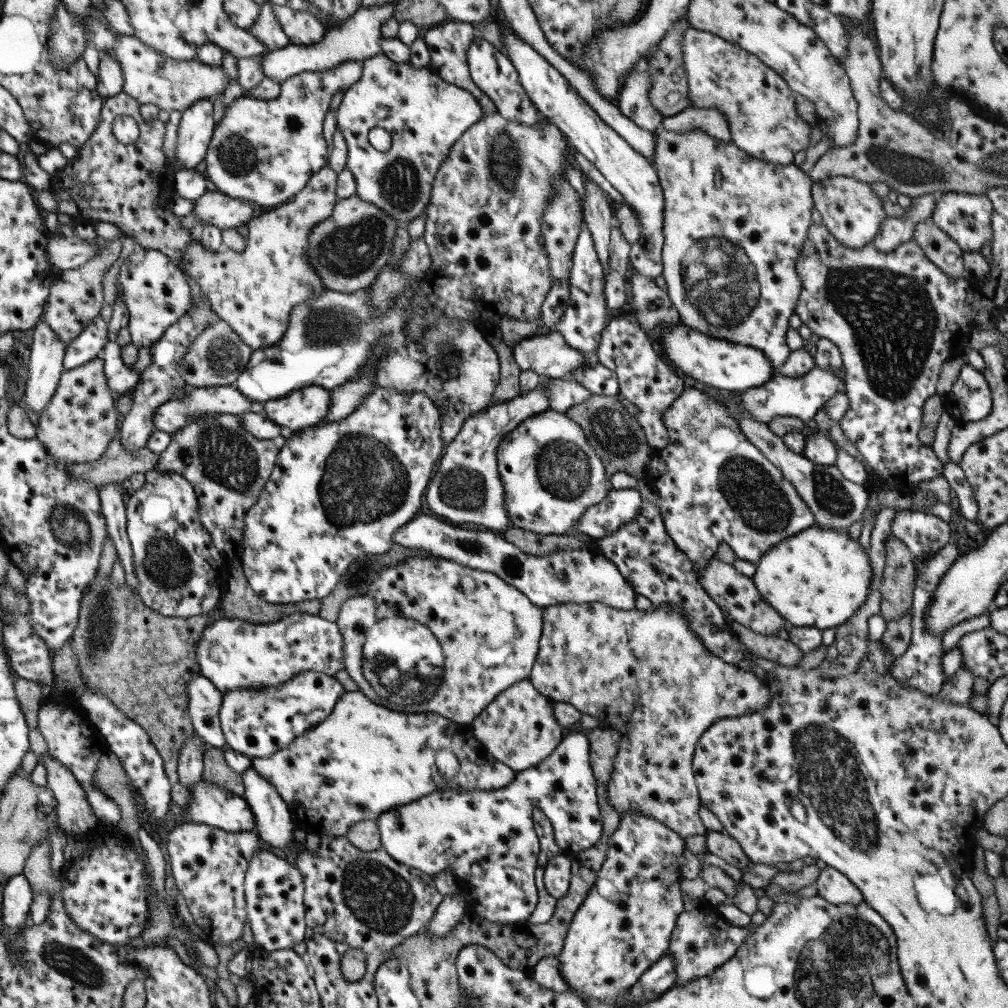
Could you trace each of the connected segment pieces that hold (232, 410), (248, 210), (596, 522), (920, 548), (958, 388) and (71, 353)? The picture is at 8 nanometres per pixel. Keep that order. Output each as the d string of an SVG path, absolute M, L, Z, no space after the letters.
M233 384L226 386L213 386L202 388L190 388L188 394L180 400L169 400L161 404L153 413L153 427L155 430L168 433L171 435L178 429L185 427L193 418L201 416L201 414L233 414L238 415L245 411L260 413L263 404L250 402L241 394L234 390Z
M213 189L206 190L197 200L191 201L194 213L201 222L209 223L219 230L243 230L253 216L253 208L237 197L218 193Z
M633 488L611 489L600 504L587 508L577 520L571 534L585 533L591 539L613 534L619 526L635 520L641 511L640 491Z
M901 510L889 524L890 532L907 546L915 558L933 556L949 540L949 526L944 520L923 511Z
M967 364L961 365L951 391L942 398L943 411L949 413L955 424L982 420L990 413L992 406L985 378Z
M99 315L66 344L62 366L63 370L75 369L97 358L106 343L106 324Z

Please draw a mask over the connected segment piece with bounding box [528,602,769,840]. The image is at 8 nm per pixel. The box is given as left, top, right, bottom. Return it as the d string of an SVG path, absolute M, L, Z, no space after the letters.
M555 603L554 605L541 607L541 635L538 641L539 650L535 655L535 662L531 667L529 682L540 692L541 695L553 703L567 703L573 705L581 714L589 714L596 718L598 727L607 728L617 735L617 754L613 758L613 772L607 782L607 800L611 807L619 816L629 811L637 810L641 815L649 816L655 821L665 824L665 827L673 829L681 839L689 835L704 834L707 830L699 819L700 800L696 789L695 777L691 770L691 761L694 748L702 732L717 719L753 713L757 709L767 707L769 692L762 684L761 680L749 671L739 670L737 666L730 665L724 660L713 656L705 645L701 645L695 632L689 630L689 624L685 622L685 612L683 608L671 606L671 604L661 604L654 606L651 611L646 610L617 610L606 607L603 603Z

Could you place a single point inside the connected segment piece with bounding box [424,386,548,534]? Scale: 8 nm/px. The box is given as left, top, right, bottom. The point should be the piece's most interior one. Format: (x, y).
(465, 487)

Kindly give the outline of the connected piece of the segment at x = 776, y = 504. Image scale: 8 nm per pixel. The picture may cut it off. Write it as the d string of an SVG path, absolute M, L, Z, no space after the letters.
M685 388L661 416L668 433L667 445L660 449L653 448L646 471L641 476L640 482L650 490L654 488L659 496L658 510L667 536L691 561L709 559L716 546L725 543L736 558L756 564L769 547L816 524L813 514L798 498L793 485L785 480L759 449L744 438L732 419L713 398L699 390Z

